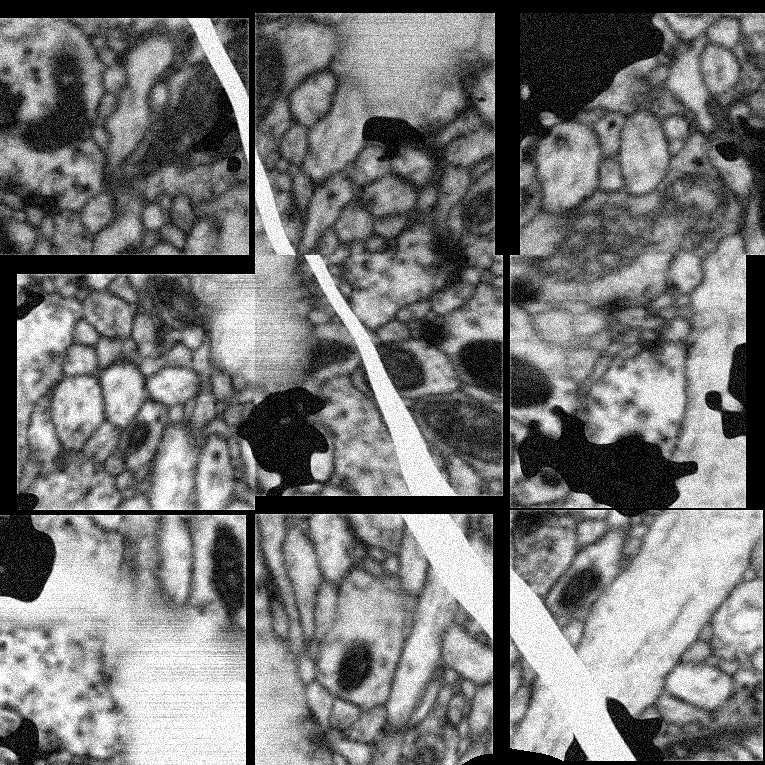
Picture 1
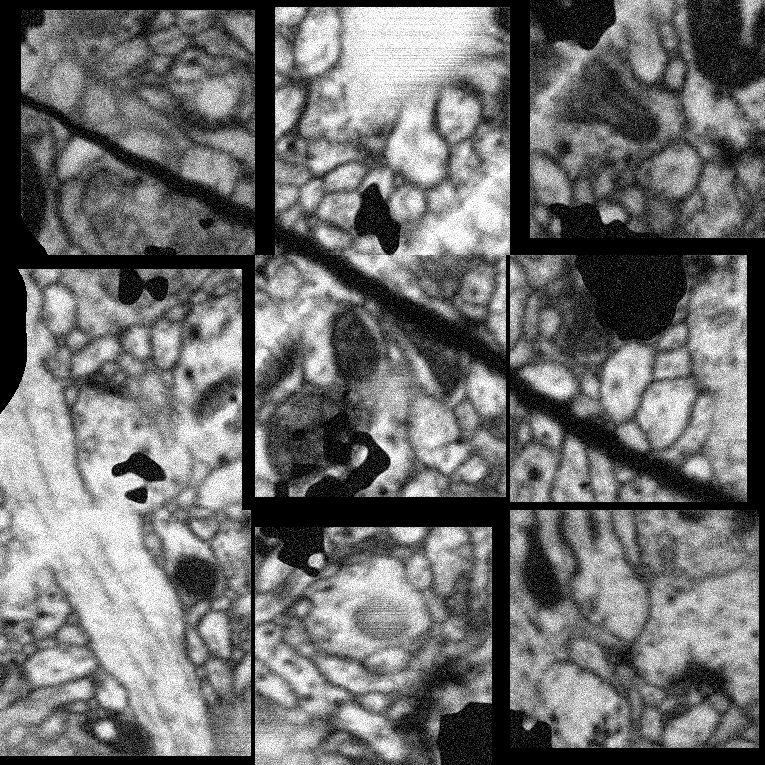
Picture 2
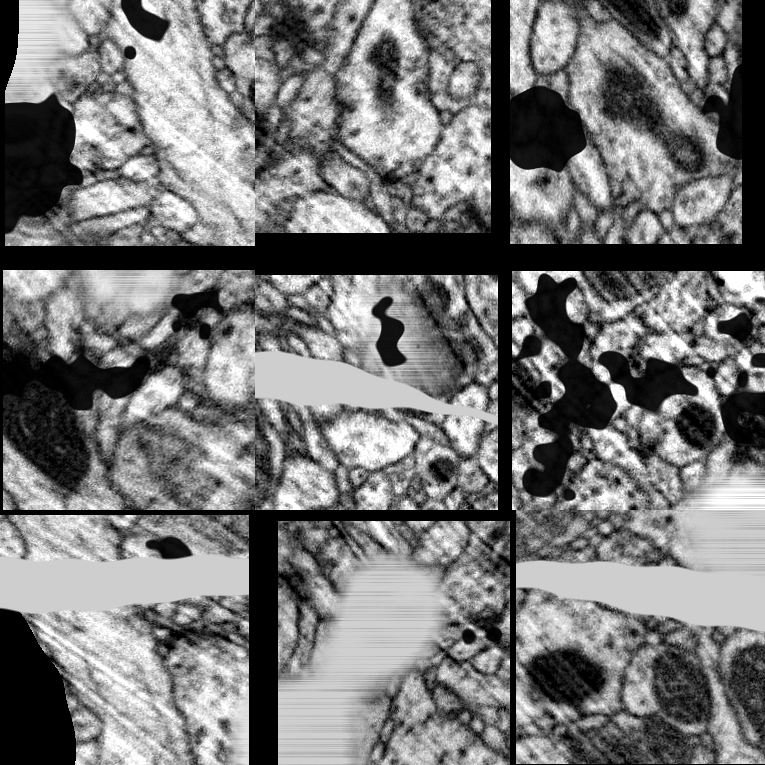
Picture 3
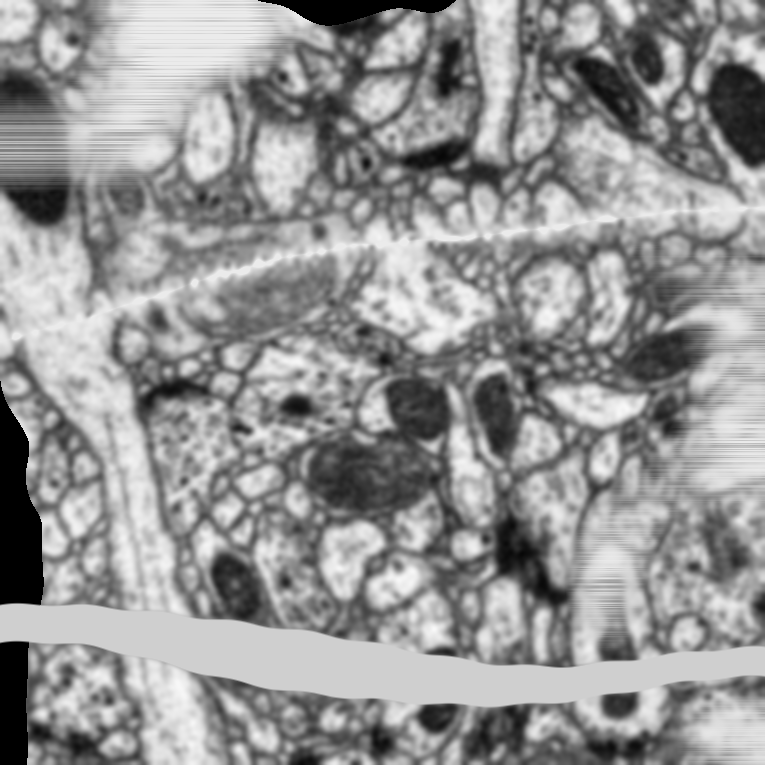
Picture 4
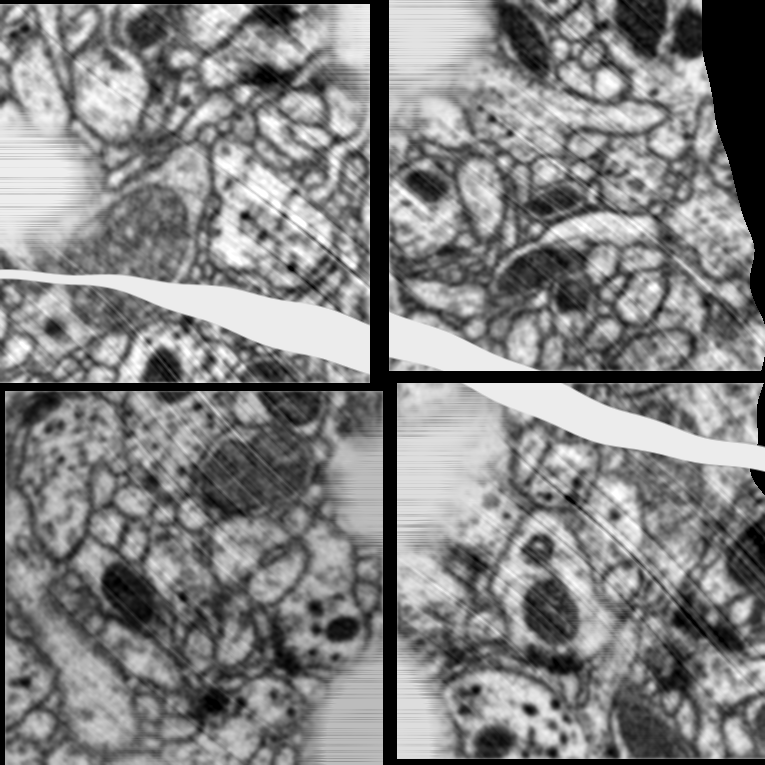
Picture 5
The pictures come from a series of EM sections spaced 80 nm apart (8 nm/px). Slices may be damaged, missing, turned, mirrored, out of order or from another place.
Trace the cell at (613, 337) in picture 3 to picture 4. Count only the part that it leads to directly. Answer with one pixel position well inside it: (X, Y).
(343, 563)

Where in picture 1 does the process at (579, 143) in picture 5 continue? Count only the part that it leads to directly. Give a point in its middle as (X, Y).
(95, 216)

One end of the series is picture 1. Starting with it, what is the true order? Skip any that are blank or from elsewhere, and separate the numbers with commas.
1, 2, 3, 4, 5

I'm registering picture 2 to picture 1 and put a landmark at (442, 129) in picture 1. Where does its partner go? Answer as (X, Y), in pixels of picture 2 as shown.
(316, 155)

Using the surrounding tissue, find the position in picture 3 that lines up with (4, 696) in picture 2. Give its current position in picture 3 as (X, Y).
(63, 221)

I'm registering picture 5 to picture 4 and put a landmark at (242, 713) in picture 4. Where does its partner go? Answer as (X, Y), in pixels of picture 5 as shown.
(149, 662)

